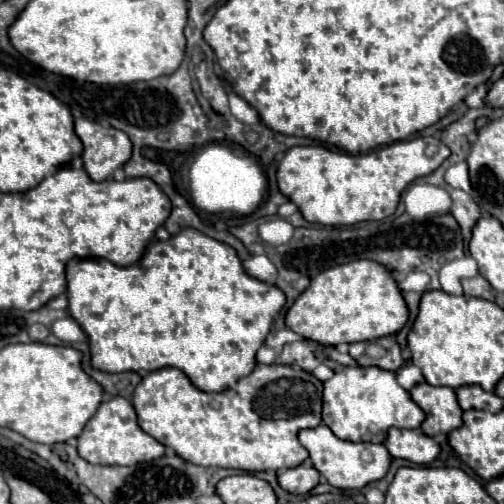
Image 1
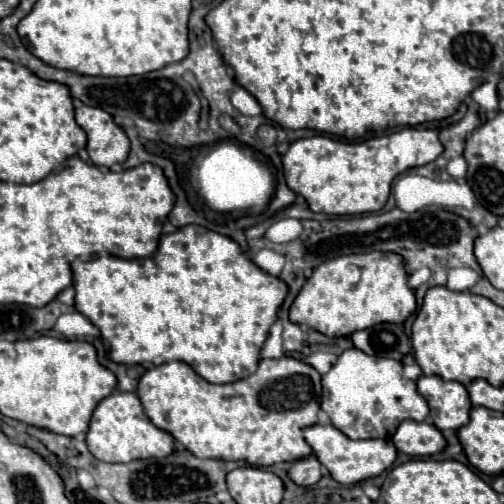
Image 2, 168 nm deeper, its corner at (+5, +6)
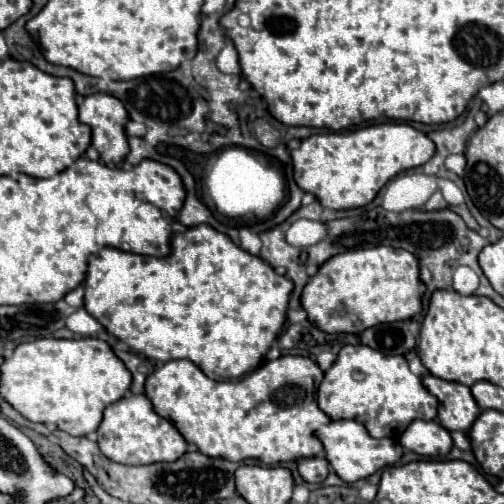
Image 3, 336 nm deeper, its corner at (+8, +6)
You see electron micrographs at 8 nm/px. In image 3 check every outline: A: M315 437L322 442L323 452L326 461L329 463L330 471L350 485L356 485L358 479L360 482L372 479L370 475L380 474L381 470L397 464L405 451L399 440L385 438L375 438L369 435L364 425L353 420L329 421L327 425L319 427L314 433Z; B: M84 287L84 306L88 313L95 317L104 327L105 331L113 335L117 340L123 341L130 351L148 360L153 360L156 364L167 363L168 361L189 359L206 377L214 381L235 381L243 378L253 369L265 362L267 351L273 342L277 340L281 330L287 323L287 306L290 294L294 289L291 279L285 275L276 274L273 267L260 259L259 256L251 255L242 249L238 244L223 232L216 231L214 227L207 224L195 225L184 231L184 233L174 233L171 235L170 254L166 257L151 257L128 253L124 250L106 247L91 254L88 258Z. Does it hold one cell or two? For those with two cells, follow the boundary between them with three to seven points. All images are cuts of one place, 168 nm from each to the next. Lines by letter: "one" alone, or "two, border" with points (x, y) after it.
A: one
B: one

